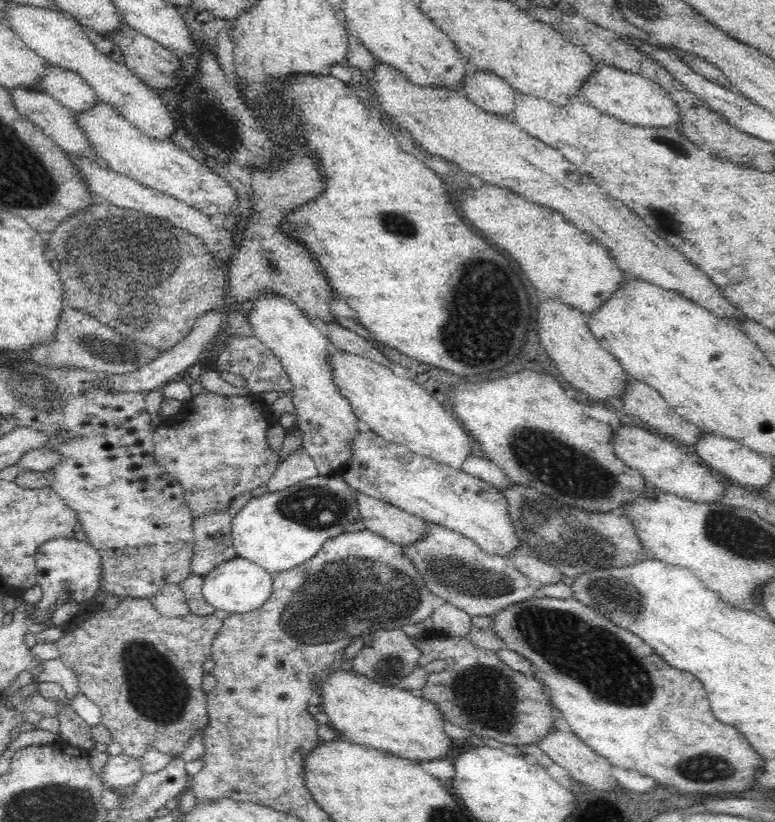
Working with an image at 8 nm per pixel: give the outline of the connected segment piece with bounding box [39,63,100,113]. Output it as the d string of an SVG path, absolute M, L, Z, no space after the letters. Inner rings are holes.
M52 63L47 69L39 82L39 90L59 100L62 106L81 113L89 111L100 101L94 89L77 72Z

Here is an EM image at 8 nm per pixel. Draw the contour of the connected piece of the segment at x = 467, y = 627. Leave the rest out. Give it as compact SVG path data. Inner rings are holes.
M444 602L436 605L428 623L431 629L442 630L446 637L464 637L475 627L470 618L463 610Z

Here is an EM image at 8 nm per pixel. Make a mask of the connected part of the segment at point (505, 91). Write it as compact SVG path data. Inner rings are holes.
M474 68L464 75L465 96L482 110L513 118L514 88L500 76Z

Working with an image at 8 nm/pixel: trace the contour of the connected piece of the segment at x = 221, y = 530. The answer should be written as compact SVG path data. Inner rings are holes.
M212 511L194 518L195 547L190 557L192 574L203 577L212 568L238 557L230 536L231 518L228 511Z

